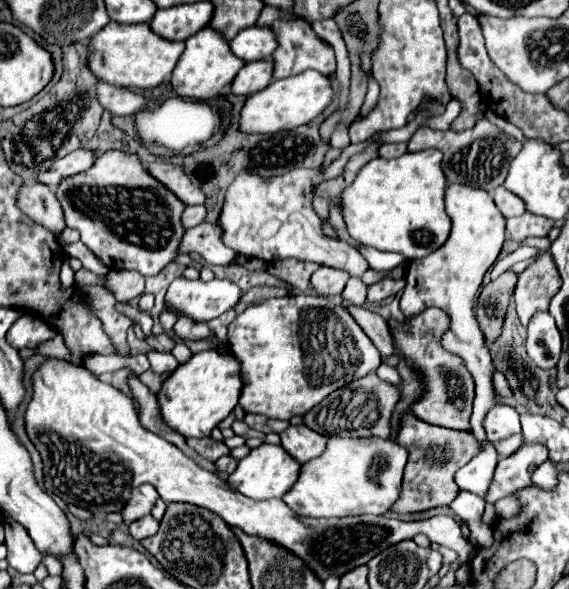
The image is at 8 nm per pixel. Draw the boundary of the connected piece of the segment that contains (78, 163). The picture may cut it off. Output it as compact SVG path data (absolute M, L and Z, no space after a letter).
M85 148L73 150L65 158L57 160L57 164L53 164L53 168L49 172L45 172L45 176L41 176L39 182L43 182L43 184L59 184L63 178L79 174L79 172L85 172L87 168L91 168L97 156L99 154L93 152L93 150L85 150Z

